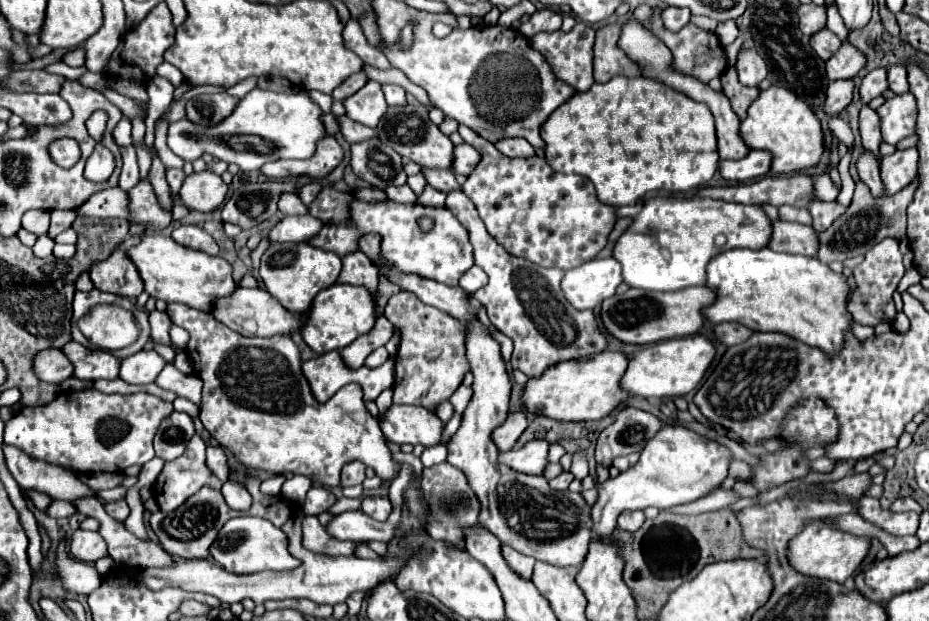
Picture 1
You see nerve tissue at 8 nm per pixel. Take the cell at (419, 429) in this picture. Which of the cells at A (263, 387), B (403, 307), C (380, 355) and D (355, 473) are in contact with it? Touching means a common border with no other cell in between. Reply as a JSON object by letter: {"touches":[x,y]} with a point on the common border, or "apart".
{"A":{"touches":[380,429]},"B":{"touches":[415,405]},"C":"apart","D":"apart"}

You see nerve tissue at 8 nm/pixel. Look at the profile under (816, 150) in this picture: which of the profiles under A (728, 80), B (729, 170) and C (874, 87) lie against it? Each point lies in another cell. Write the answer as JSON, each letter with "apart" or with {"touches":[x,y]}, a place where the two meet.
{"A":{"touches":[749,106]},"B":{"touches":[769,152]},"C":"apart"}

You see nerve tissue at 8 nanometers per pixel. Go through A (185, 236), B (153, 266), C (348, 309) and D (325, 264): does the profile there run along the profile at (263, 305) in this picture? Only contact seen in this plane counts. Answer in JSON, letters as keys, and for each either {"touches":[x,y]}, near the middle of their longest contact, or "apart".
{"A":"apart","B":{"touches":[221,297]},"C":{"touches":[302,322]},"D":{"touches":[281,304]}}

